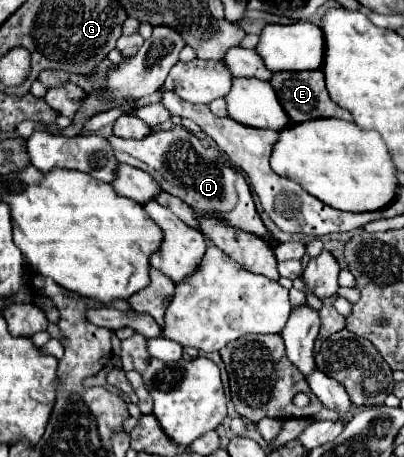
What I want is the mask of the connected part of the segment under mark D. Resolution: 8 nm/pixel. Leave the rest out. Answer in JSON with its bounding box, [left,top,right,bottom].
[109,127,269,241]

